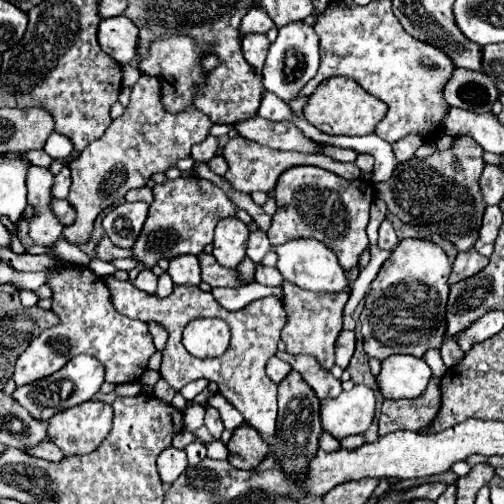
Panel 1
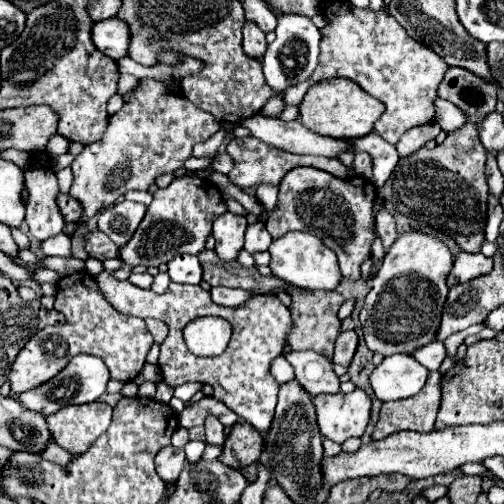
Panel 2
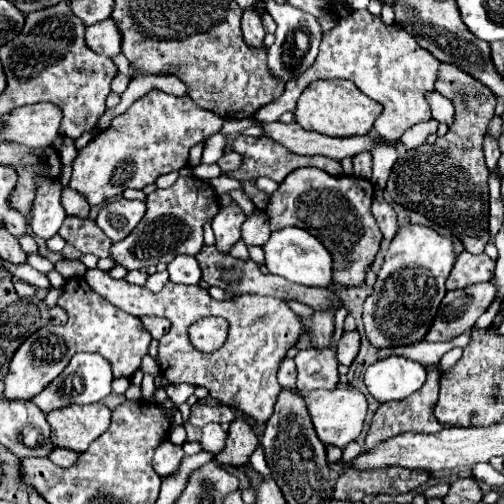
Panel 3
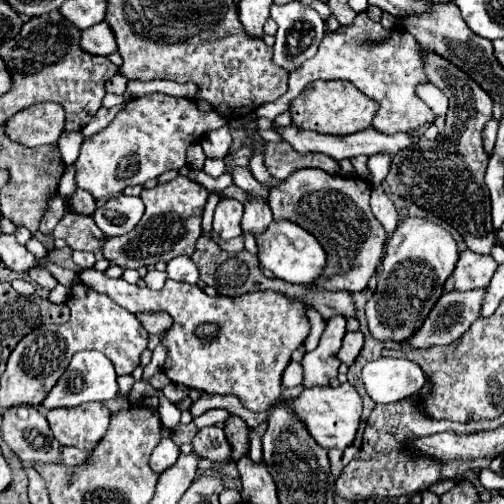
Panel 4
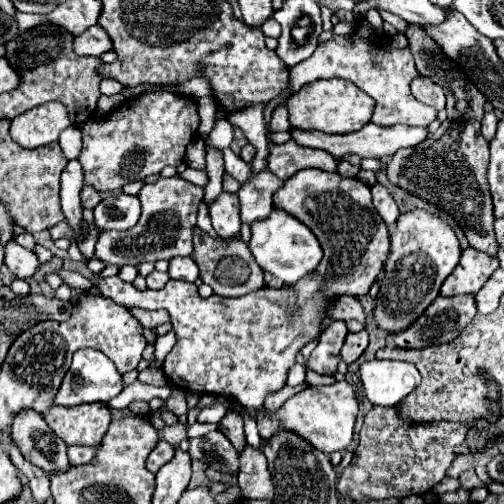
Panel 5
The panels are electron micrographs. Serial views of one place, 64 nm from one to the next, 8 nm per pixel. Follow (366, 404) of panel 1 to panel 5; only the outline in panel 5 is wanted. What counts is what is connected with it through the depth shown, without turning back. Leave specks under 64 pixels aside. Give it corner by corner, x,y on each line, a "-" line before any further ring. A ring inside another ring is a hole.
346,380
336,382
332,386
308,386
302,392
294,394
278,412
266,414
264,408
256,410
258,414
258,432
262,440
268,440
276,428
288,428
300,432
304,440
308,440
314,448
320,452
332,454
332,452
342,452
348,448
352,442
354,434
354,424
358,416
358,400
354,388

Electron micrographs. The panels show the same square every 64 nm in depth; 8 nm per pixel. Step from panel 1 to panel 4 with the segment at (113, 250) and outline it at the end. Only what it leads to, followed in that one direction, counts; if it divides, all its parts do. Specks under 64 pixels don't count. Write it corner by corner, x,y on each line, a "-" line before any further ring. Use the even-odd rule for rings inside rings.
66,214
66,218
54,228
54,238
64,238
72,250
90,250
102,254
104,234
94,224
92,216

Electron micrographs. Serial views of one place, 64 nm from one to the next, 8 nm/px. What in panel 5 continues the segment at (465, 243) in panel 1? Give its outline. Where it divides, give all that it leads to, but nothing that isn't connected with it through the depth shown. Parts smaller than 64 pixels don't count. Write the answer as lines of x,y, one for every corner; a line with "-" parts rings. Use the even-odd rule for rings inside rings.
408,26
406,38
410,42
412,54
416,58
416,68
422,76
428,76
438,86
446,90
446,122
438,128
438,132
424,140
414,148
398,150
388,166
388,180
410,192
420,196
422,200
434,204
446,214
454,214
454,220
462,226
470,246
484,254
496,254
498,244
494,242
494,216
492,216
492,198
488,192
486,170
488,170
488,142
480,136
480,124
484,118
484,94
468,82
466,76
460,74
458,68
450,66
450,60
438,48
434,40
430,40
420,26

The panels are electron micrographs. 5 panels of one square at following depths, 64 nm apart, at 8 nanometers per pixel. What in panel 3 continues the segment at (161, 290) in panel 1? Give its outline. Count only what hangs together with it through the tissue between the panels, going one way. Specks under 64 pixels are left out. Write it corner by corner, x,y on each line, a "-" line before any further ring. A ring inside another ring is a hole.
166,270
163,272
156,272
148,277
145,287
154,293
157,293
162,290
168,281
169,274

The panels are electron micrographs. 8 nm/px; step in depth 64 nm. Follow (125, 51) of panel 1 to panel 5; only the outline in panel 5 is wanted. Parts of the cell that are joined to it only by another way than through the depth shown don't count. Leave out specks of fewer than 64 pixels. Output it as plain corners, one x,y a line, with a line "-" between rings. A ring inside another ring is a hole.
96,24
94,28
88,28
80,36
76,36
74,50
78,52
78,56
102,56
104,52
112,50
112,40
108,32
100,24

